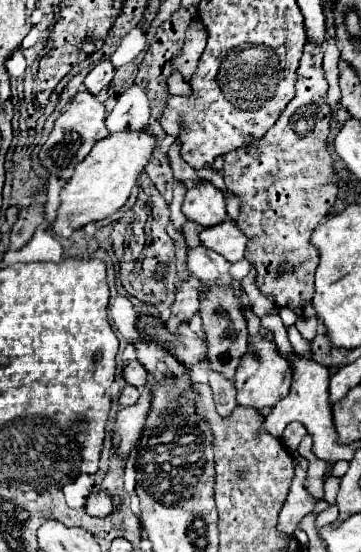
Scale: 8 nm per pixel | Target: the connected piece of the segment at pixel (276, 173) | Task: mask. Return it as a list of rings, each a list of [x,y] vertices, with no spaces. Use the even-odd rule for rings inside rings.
[[[310,39],[298,67],[296,95],[268,133],[246,147],[224,155],[222,177],[226,189],[242,199],[238,229],[248,237],[246,259],[256,269],[256,285],[278,307],[290,307],[298,317],[316,317],[312,307],[314,271],[318,249],[310,237],[316,225],[328,215],[338,195],[334,161],[328,153],[330,107],[326,103],[328,83],[322,71],[324,51]],[[276,263],[292,263],[294,271],[276,277]]]

